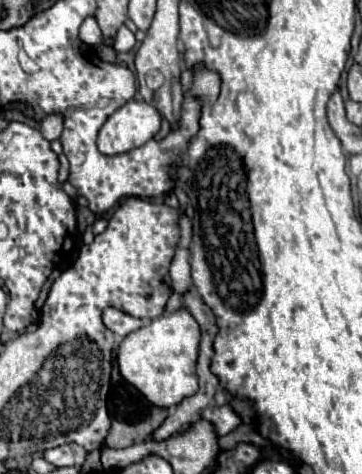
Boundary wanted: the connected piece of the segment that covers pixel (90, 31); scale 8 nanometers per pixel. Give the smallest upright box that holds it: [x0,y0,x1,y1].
[78,17,102,49]

